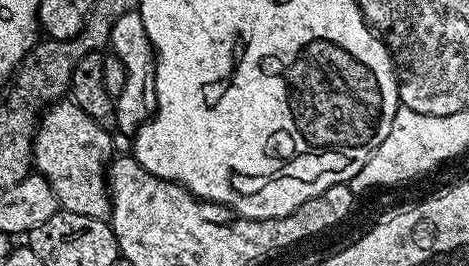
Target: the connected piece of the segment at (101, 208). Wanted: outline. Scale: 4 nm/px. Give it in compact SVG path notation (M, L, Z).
M71 98L48 105L39 117L32 142L34 168L48 179L63 211L86 214L99 220L111 213L112 198L108 195L106 173L114 151L108 130L90 118L90 114L86 114Z

